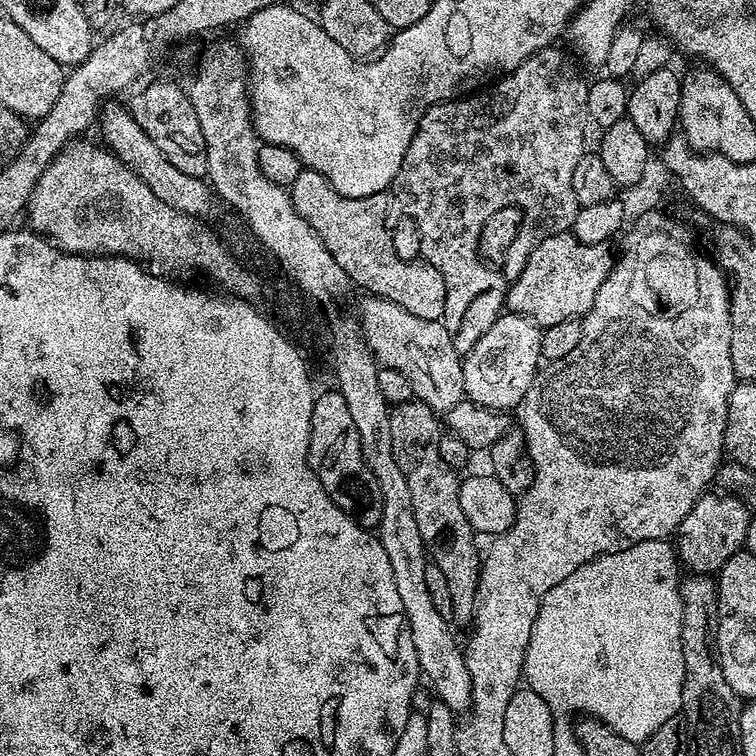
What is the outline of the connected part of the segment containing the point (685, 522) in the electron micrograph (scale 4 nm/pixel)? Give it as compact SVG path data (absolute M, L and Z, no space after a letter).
M709 490L704 495L697 498L690 514L682 518L680 525L676 527L674 533L674 547L679 563L684 564L689 573L692 574L716 574L719 573L720 567L727 562L736 552L741 551L747 545L748 531L750 522L754 519L753 513L747 504L738 496L731 494L721 494L719 491Z

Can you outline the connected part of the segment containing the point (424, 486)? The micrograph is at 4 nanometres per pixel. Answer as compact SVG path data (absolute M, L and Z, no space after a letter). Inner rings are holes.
M415 398L407 400L392 408L390 435L394 441L394 462L398 462L398 470L402 470L402 475L406 477L406 486L410 486L410 502L414 505L418 534L422 534L429 557L438 570L446 574L446 586L450 586L451 619L457 625L471 625L476 614L476 591L480 585L482 556L479 551L476 553L477 533L466 522L462 502L458 502L461 477L457 469L442 462L441 417L430 406L426 406L426 402Z

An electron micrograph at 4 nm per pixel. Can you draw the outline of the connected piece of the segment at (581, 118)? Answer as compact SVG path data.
M549 46L538 50L530 58L523 60L514 71L501 75L497 80L500 81L490 85L488 89L485 87L483 90L473 91L463 98L443 100L442 103L427 108L423 118L418 122L418 130L402 158L402 166L396 175L394 196L396 192L401 206L404 207L405 214L412 216L413 222L416 223L416 228L420 231L419 255L430 264L444 264L444 240L460 240L460 236L456 236L456 232L472 232L472 212L476 212L476 220L480 220L480 216L484 216L484 212L494 214L492 208L498 211L510 206L519 206L520 209L528 206L528 208L540 208L542 212L544 210L550 212L550 208L552 208L550 216L552 216L552 220L556 220L556 228L569 231L581 208L575 197L572 183L574 182L574 166L578 166L578 158L582 158L586 151L586 145L584 145L584 124L586 125L584 107L586 106L589 81L580 77L579 70L568 61L567 54L560 49L560 46Z

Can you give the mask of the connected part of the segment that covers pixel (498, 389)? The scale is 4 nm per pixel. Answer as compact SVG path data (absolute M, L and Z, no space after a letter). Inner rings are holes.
M505 311L501 314L488 331L474 342L473 348L462 356L465 397L487 408L515 409L536 381L536 373L541 367L541 331L540 325L516 312Z

